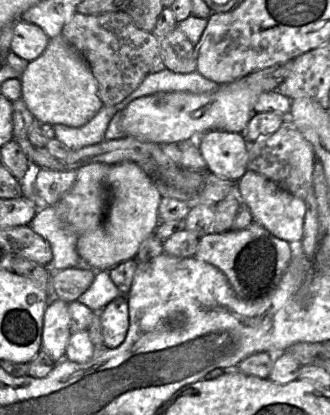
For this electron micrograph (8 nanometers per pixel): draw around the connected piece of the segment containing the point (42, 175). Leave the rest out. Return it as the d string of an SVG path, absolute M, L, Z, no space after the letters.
M42 168L35 173L35 189L41 200L48 206L54 206L77 179L77 170L65 171Z

